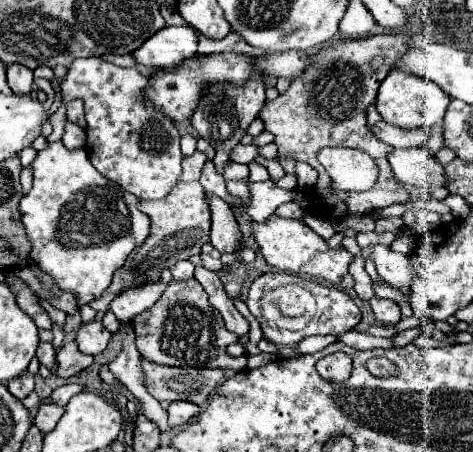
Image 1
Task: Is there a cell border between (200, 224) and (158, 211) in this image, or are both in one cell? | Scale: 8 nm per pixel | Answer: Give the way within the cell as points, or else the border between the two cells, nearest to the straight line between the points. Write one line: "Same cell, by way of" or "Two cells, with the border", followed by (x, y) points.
Same cell, by way of (194, 223), (183, 211)

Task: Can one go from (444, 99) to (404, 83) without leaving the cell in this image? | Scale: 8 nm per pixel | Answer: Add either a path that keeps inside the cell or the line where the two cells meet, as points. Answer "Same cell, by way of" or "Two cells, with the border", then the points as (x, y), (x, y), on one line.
Same cell, by way of (424, 88)

